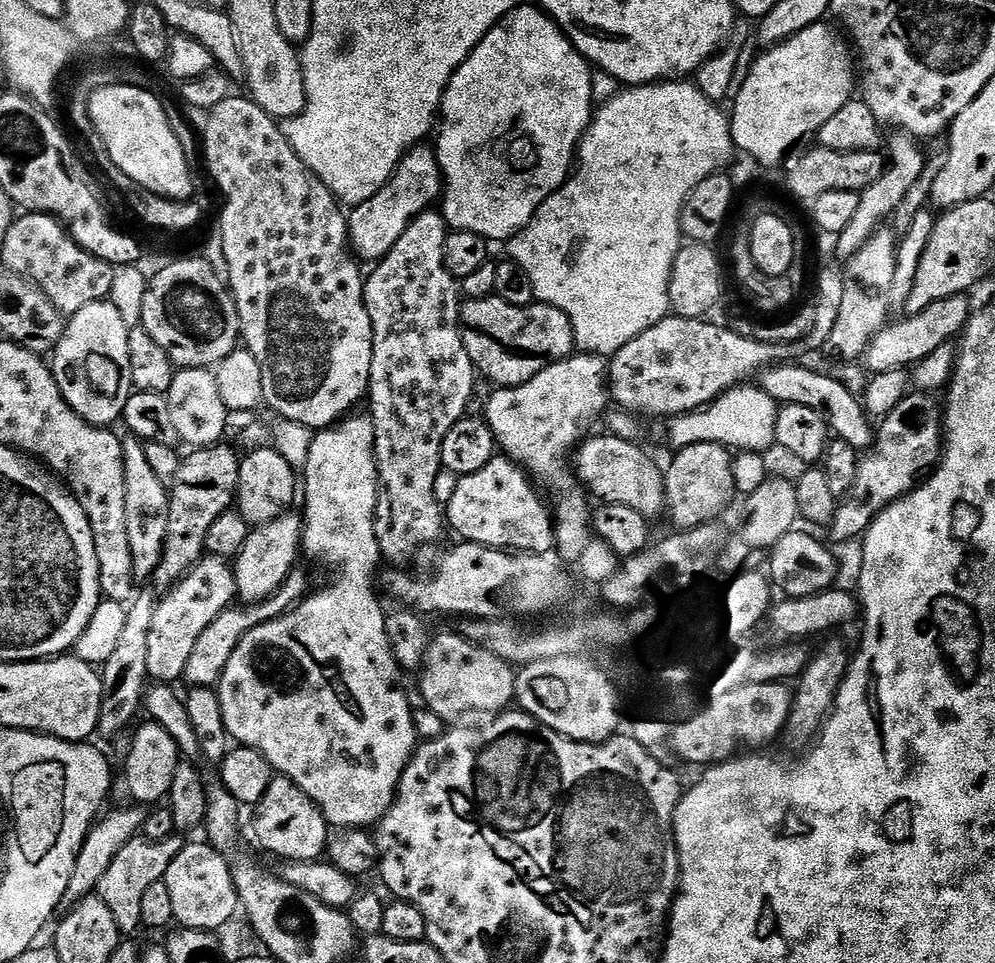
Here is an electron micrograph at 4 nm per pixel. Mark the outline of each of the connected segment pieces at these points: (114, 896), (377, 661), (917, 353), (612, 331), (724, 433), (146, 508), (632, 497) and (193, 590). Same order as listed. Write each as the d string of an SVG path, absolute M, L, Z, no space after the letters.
M180 834L165 840L145 840L143 838L131 840L126 842L126 846L122 846L122 850L118 850L118 855L114 858L114 862L110 862L110 870L106 870L106 874L102 874L98 895L102 898L102 902L106 902L107 908L110 909L110 914L114 914L114 922L118 922L118 930L125 937L135 937L137 935L135 932L141 931L142 898L145 897L146 890L150 890L150 886L154 886L154 882L164 879L170 862L174 858L178 858L178 854L184 848L185 843L185 837Z
M349 414L340 421L339 424L333 424L331 428L321 428L315 433L310 442L310 450L308 451L308 457L304 463L302 469L302 504L304 500L304 512L302 511L302 552L306 557L309 556L312 560L317 560L320 564L329 564L330 567L336 568L336 577L333 578L332 584L325 586L321 592L313 591L311 594L304 597L299 604L296 605L292 611L287 612L285 616L280 616L277 620L271 620L266 622L262 626L254 626L254 630L250 630L250 634L246 634L246 638L242 638L242 642L238 642L238 650L234 650L234 654L230 658L230 662L226 662L226 670L222 674L218 685L218 691L220 693L220 701L222 702L222 718L226 722L226 730L228 731L229 737L237 745L253 748L258 750L260 753L271 762L273 769L281 776L288 776L299 786L306 795L312 799L320 808L320 813L326 817L329 825L336 830L368 830L373 826L379 824L380 820L390 810L390 806L396 801L396 787L400 784L402 774L406 770L406 766L412 760L412 753L416 751L418 747L418 737L416 734L416 727L412 721L414 715L414 708L408 705L408 700L404 697L404 692L400 689L400 675L402 675L402 669L399 664L396 663L394 654L392 653L392 647L390 646L390 638L386 634L386 622L388 617L386 615L386 608L380 605L380 600L375 596L376 588L378 592L378 572L376 576L376 567L382 564L382 557L380 555L380 547L378 546L378 538L376 537L376 496L380 492L380 479L378 478L378 470L376 469L376 447L374 446L374 422L372 421L371 415L364 414L364 416L356 416L357 414Z
M967 295L942 298L942 302L934 302L922 310L922 314L905 315L904 320L889 323L870 342L862 360L869 373L885 372L886 370L907 369L915 366L926 354L938 350L938 346L955 341L963 333L968 320L972 317L974 305L968 301Z
M680 78L655 84L637 84L618 91L616 96L610 97L595 109L593 118L580 140L574 167L567 182L550 198L546 198L546 202L542 202L542 206L534 214L532 221L517 236L513 236L511 240L507 241L507 255L515 264L522 266L522 270L526 270L526 274L530 274L530 286L534 286L536 300L541 304L549 304L562 310L562 314L566 314L566 318L570 318L576 347L581 353L610 358L618 350L622 350L622 346L626 346L626 342L638 338L638 334L650 330L650 326L662 322L669 316L670 274L674 266L674 258L682 247L680 212L684 208L686 198L694 190L694 186L698 186L698 182L702 182L706 178L717 175L721 170L727 169L724 167L727 166L732 152L734 153L732 125L725 109L723 112L720 108L722 108L721 105L708 98L695 83L685 82Z
M741 386L723 392L717 400L710 402L697 412L687 412L671 417L668 428L668 440L673 449L694 446L702 442L723 444L729 450L742 452L767 453L767 448L776 444L775 424L778 411L776 401L770 398L758 386Z
M128 434L123 437L124 449L122 462L126 470L126 530L130 537L130 556L134 558L134 575L137 581L148 582L153 579L158 566L162 562L162 550L166 529L170 523L169 485L154 474L150 461L146 458L144 441Z
M611 434L603 435L589 435L574 453L574 471L580 483L595 499L597 496L597 501L630 506L630 510L638 510L638 514L649 518L663 517L666 512L666 486L662 468L639 448L639 443Z
M208 554L157 603L154 622L150 626L146 658L148 675L153 681L172 684L183 677L186 662L190 662L190 654L194 654L198 638L202 638L202 630L206 630L206 626L214 622L214 618L218 618L220 611L229 607L228 595L233 595L235 582L233 565L223 556Z

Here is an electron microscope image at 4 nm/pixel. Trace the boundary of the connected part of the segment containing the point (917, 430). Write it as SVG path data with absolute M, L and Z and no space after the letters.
M919 390L902 398L888 416L879 421L874 432L872 447L860 457L856 481L852 483L851 495L841 499L836 506L836 513L830 525L832 536L838 543L844 544L847 540L859 541L867 532L874 518L886 506L895 500L900 500L917 487L921 479L920 472L927 473L941 459L942 456L942 408L936 405L937 397Z

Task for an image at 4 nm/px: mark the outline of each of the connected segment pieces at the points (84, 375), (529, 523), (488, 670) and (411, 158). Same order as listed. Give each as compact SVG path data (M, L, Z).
M111 299L90 302L67 317L64 332L50 356L50 367L62 390L62 398L86 422L112 426L123 417L126 402L134 391L130 374L130 338Z
M497 454L475 474L459 477L456 489L446 500L446 524L460 535L461 541L502 548L509 552L548 554L556 547L556 525L553 513L544 505L534 480L515 461Z
M459 631L435 633L428 641L428 656L418 672L420 696L426 707L445 722L463 721L464 712L499 714L515 701L516 674L513 665L479 648Z
M417 146L409 150L407 156L400 161L400 165L392 171L389 180L380 187L378 194L374 194L366 202L355 205L347 213L348 217L348 242L351 251L361 261L383 260L390 250L394 250L394 242L406 234L410 222L418 218L418 214L429 211L432 204L441 199L442 177L440 163L436 157L435 147Z

